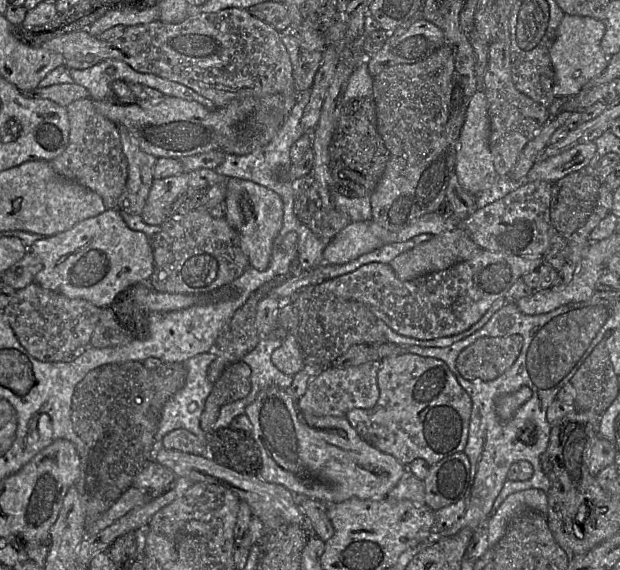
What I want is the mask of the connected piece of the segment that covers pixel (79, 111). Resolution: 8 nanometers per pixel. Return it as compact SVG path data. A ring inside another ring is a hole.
M90 97L72 102L66 110L70 124L69 142L63 153L49 161L52 168L58 174L99 194L107 209L118 208L118 200L128 179L128 160L123 150L119 126L97 112Z

